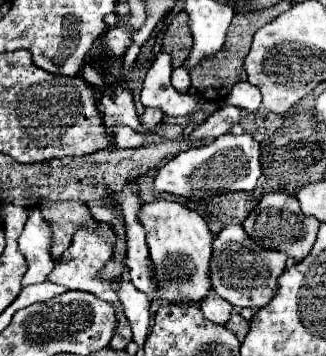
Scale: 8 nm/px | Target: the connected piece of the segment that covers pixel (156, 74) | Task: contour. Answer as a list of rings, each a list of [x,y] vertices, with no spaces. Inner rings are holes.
[[[158,52],[150,70],[146,72],[140,100],[146,108],[160,108],[166,116],[186,116],[186,112],[196,112],[196,108],[204,108],[208,116],[216,112],[218,104],[208,104],[208,100],[200,100],[196,92],[180,94],[174,90],[170,82],[172,74],[172,54]]]

